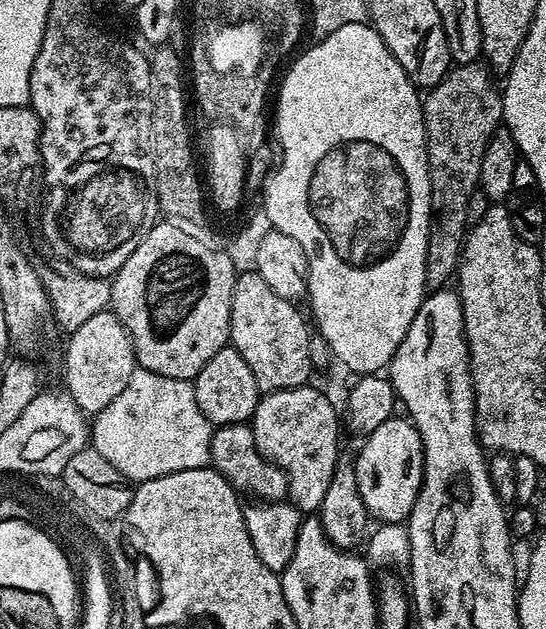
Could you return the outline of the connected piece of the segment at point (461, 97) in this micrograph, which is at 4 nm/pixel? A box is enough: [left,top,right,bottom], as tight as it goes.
[423,62,504,289]

